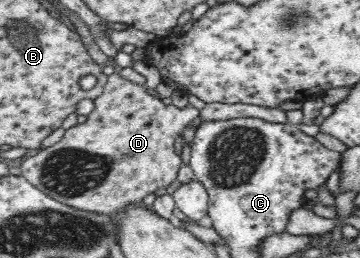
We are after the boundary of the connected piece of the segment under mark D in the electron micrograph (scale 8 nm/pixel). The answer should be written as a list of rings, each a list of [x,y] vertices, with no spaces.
[[[113,73],[107,76],[107,81],[100,96],[90,100],[94,109],[87,114],[83,123],[76,123],[65,130],[59,141],[53,145],[40,149],[38,153],[22,161],[20,164],[21,175],[34,187],[48,195],[50,198],[60,201],[72,208],[86,212],[114,215],[120,212],[126,204],[141,202],[142,198],[156,188],[166,188],[173,180],[176,180],[178,168],[183,162],[176,153],[176,138],[191,124],[194,118],[200,118],[200,122],[230,120],[238,117],[252,117],[267,120],[268,122],[286,122],[282,109],[260,107],[252,104],[206,104],[202,110],[193,107],[177,108],[174,105],[162,103],[162,99],[149,94],[145,85],[139,85],[122,79],[120,75]]]

